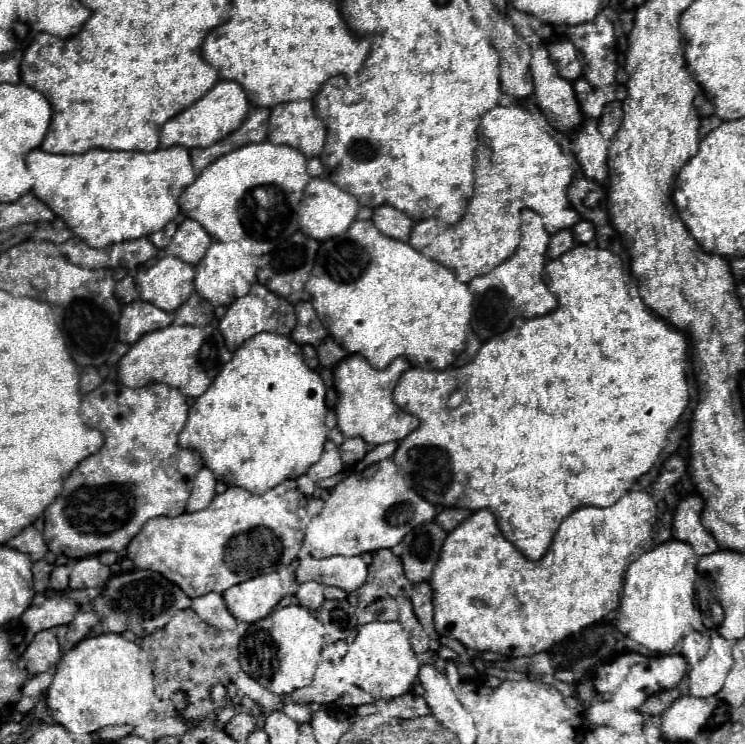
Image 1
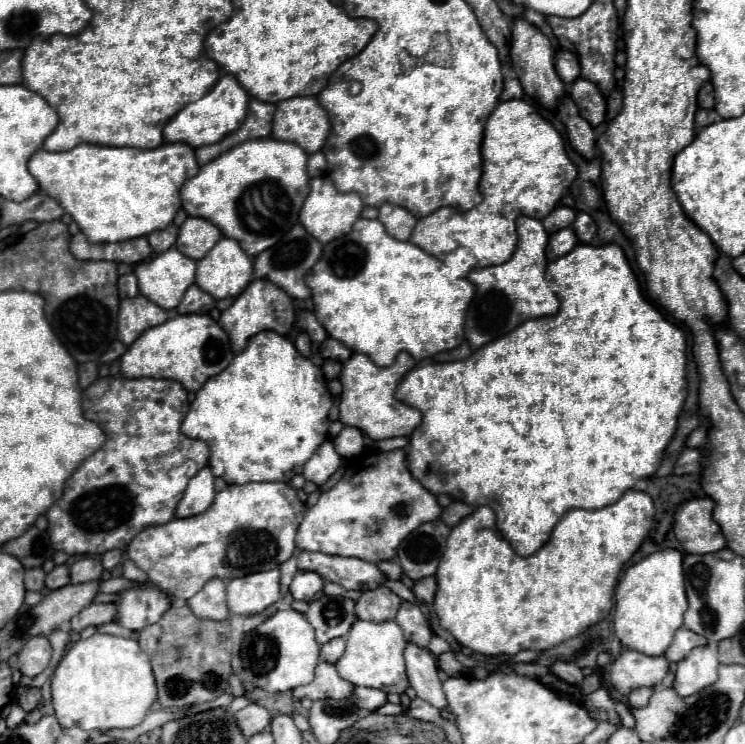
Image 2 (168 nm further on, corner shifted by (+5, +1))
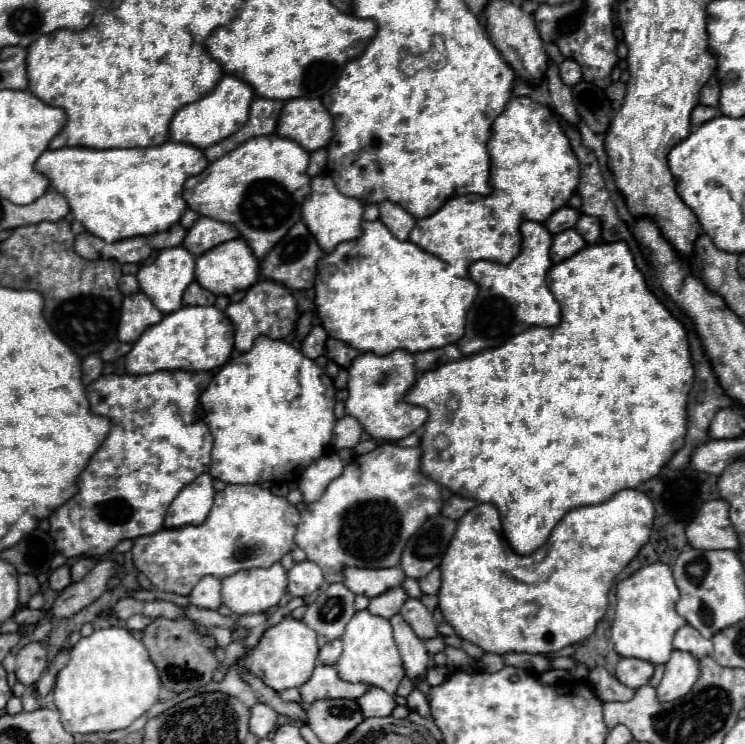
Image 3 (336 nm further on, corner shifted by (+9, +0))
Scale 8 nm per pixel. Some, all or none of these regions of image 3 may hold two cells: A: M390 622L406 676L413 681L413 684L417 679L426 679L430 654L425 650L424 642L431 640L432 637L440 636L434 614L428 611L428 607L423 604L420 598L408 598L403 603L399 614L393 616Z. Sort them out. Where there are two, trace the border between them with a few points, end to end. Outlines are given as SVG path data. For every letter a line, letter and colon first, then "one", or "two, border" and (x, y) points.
A: two, border (400, 614), (411, 630), (424, 641)

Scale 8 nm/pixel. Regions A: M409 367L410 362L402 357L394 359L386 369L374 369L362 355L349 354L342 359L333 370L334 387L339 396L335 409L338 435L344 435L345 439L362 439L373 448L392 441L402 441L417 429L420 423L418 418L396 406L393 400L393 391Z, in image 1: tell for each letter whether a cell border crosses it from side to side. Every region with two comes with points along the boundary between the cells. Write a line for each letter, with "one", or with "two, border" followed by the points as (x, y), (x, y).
A: one

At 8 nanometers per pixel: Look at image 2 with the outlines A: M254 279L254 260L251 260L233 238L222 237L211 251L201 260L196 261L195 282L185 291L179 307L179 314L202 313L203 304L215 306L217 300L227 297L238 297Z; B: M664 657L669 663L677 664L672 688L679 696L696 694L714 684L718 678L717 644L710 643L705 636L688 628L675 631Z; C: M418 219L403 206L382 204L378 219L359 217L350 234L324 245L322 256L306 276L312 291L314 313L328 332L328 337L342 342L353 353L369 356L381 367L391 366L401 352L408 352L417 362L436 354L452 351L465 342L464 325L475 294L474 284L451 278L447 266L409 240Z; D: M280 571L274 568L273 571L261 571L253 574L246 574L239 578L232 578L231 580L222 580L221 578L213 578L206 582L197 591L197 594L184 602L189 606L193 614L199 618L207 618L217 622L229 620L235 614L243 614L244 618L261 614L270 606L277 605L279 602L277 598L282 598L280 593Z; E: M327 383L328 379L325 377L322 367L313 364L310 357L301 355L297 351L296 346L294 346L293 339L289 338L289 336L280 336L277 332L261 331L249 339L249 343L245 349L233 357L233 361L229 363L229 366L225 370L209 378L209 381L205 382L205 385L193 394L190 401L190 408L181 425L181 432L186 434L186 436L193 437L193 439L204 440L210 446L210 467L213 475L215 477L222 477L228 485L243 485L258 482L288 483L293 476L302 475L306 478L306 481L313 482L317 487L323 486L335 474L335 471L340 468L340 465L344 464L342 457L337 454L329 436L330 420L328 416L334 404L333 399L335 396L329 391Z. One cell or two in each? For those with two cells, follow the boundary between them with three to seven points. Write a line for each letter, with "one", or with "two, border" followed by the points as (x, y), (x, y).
A: two, border (194, 284), (196, 283), (216, 300)
B: two, border (710, 643), (694, 647), (676, 663)
C: two, border (378, 218), (386, 231), (400, 240)
D: two, border (228, 581), (225, 589), (225, 600), (231, 615)
E: two, border (330, 440), (323, 442), (314, 451), (312, 456), (303, 465), (302, 474)

